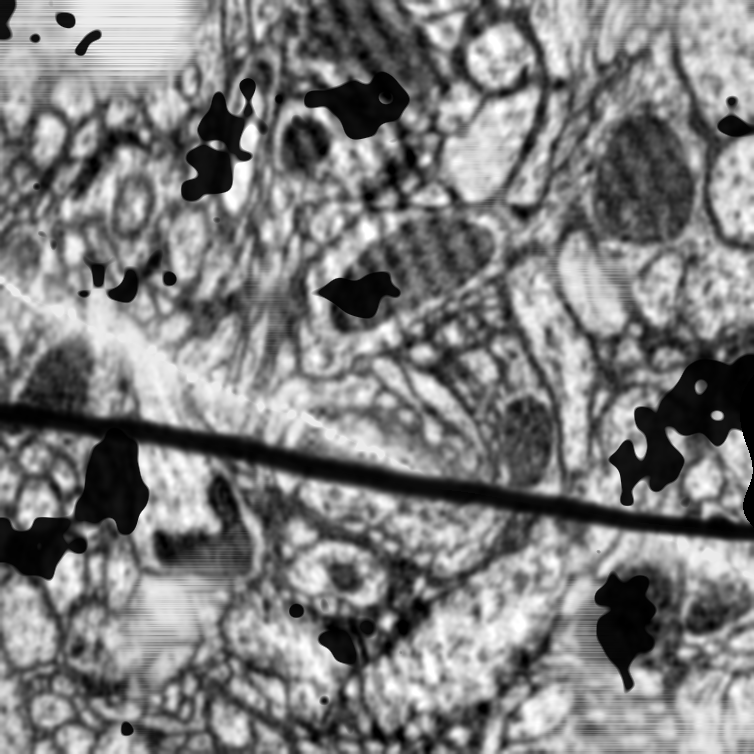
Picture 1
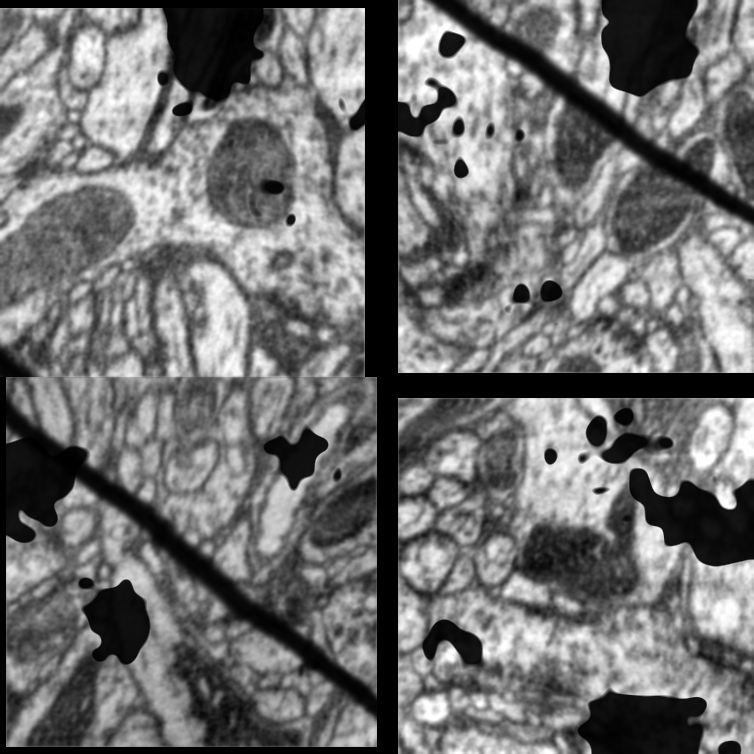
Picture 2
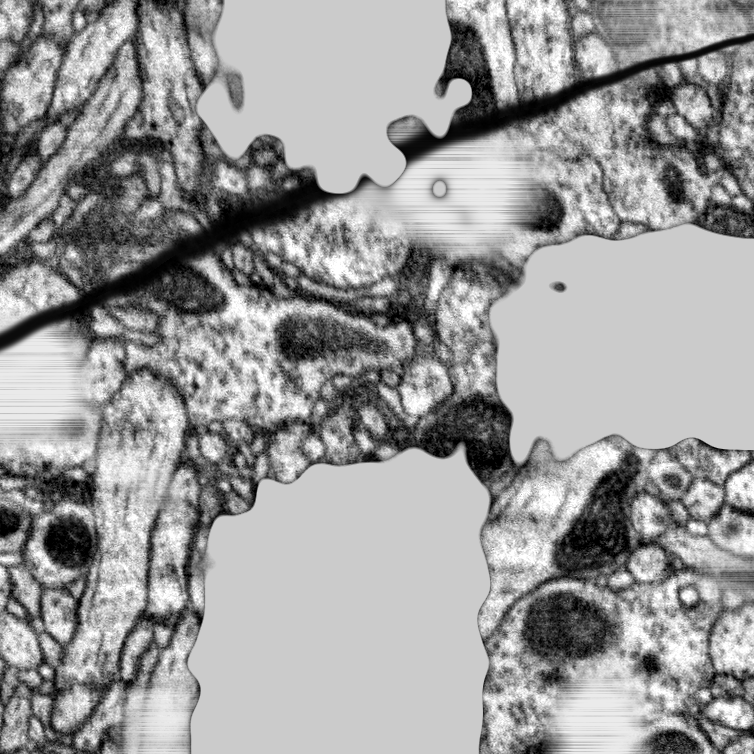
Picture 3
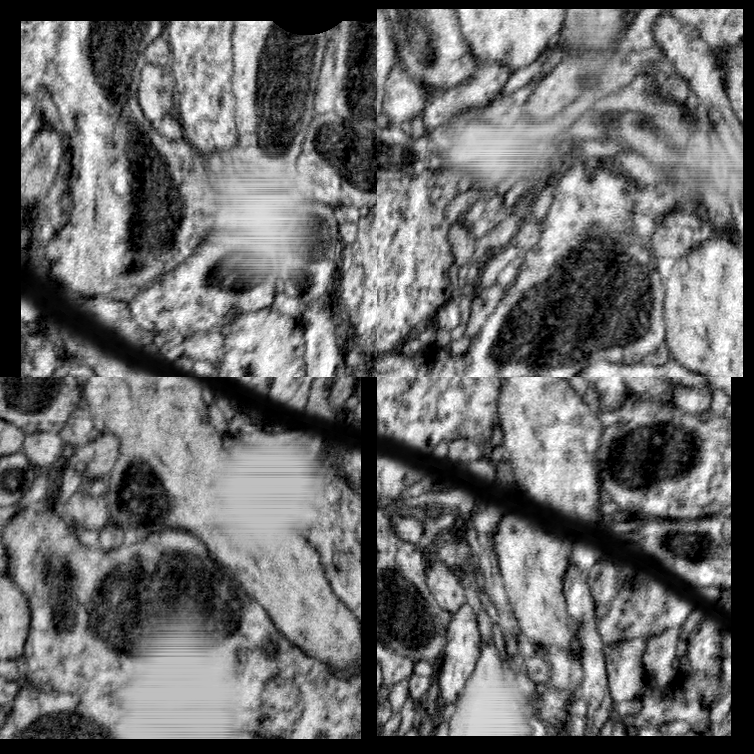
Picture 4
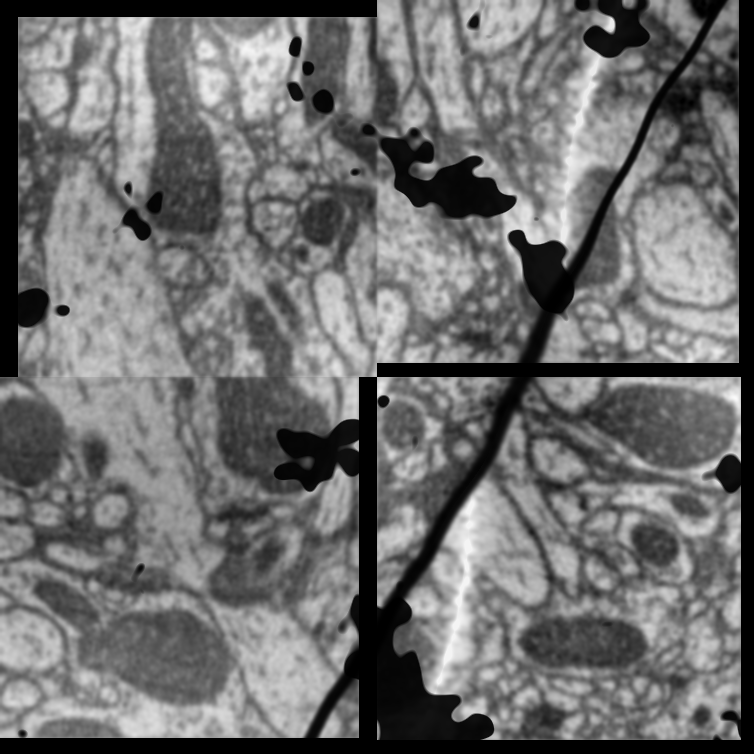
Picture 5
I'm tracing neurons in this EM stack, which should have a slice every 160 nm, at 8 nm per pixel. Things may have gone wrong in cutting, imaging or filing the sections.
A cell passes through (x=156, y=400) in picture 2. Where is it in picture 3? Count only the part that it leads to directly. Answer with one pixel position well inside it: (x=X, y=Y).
(x=595, y=60)

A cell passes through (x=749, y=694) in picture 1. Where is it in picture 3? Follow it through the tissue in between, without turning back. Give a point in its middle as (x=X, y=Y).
(x=17, y=642)

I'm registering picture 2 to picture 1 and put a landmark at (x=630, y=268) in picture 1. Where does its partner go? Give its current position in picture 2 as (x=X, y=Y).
(x=245, y=251)

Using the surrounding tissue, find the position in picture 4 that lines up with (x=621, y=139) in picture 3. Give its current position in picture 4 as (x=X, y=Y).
(x=118, y=222)

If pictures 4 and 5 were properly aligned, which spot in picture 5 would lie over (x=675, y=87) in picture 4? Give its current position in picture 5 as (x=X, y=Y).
(x=650, y=77)

